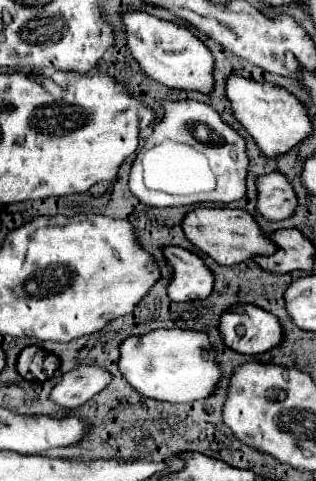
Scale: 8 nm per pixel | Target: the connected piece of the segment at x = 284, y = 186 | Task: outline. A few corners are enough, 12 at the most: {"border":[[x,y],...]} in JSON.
{"border":[[276,171],[258,179],[258,211],[280,221],[298,197]]}

